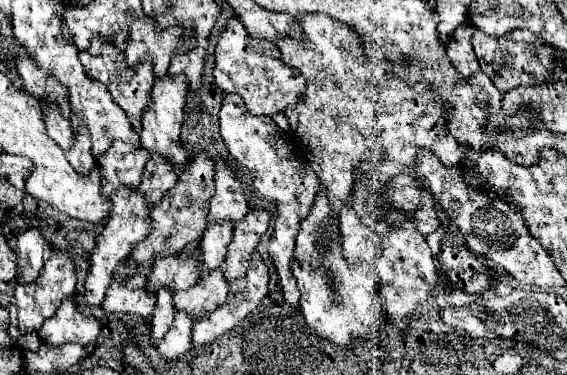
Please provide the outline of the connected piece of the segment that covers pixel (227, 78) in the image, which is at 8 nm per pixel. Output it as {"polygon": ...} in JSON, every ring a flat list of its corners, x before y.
{"polygon":[[237,17,229,21,217,41,213,75,225,93,235,93,245,101,251,115,273,115,283,111,285,107,300,101,306,92,306,79,303,75,295,77,291,68,279,59,277,45,247,37,247,31]]}

